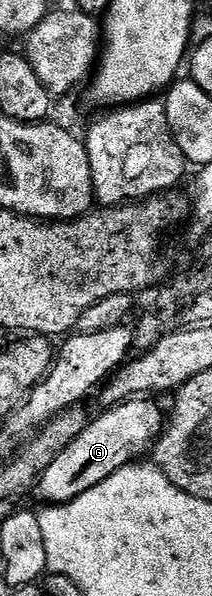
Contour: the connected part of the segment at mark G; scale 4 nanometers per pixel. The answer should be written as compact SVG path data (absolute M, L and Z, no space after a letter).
M138 398L128 400L126 404L116 404L113 408L105 408L102 416L93 416L89 425L71 442L69 446L45 470L35 485L36 495L45 499L46 505L66 504L79 494L91 490L91 486L99 486L111 474L127 467L138 459L137 454L148 449L161 435L163 427L163 408L156 399Z

